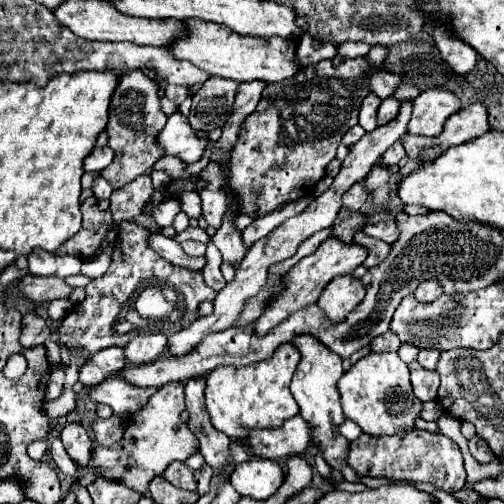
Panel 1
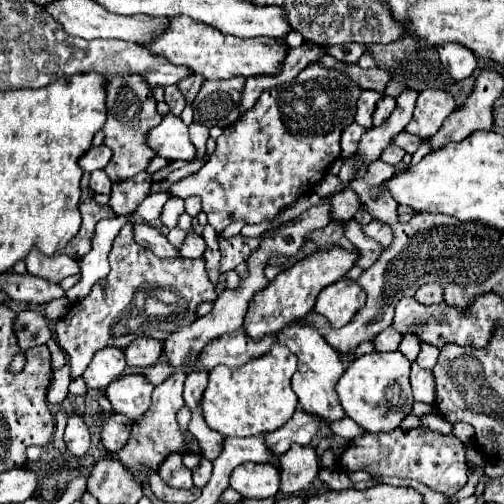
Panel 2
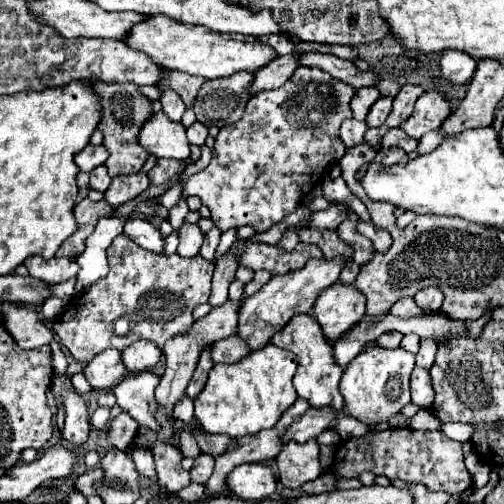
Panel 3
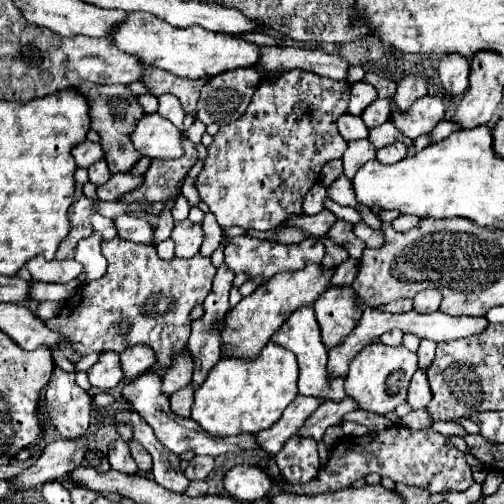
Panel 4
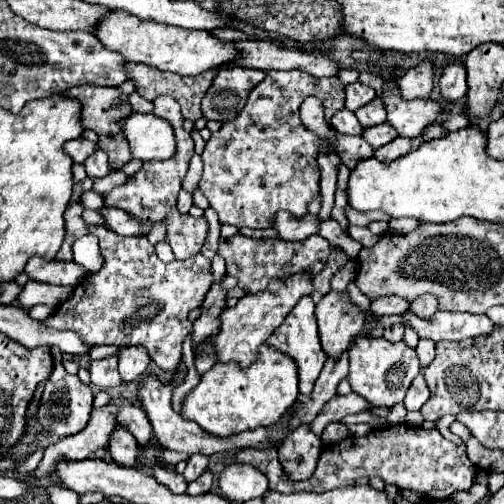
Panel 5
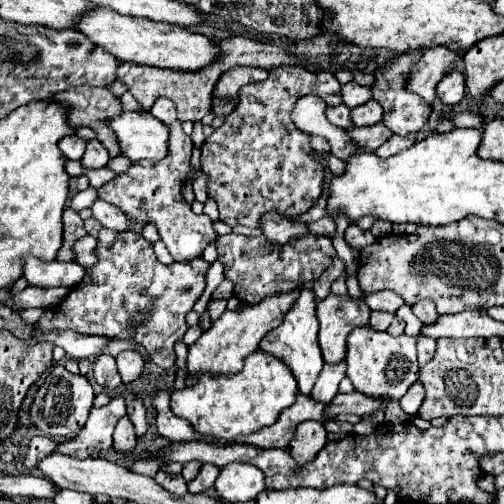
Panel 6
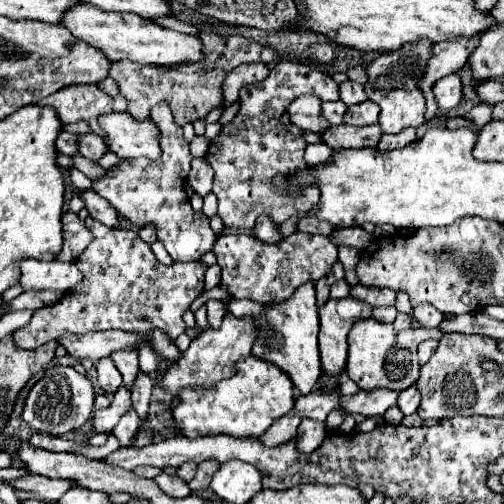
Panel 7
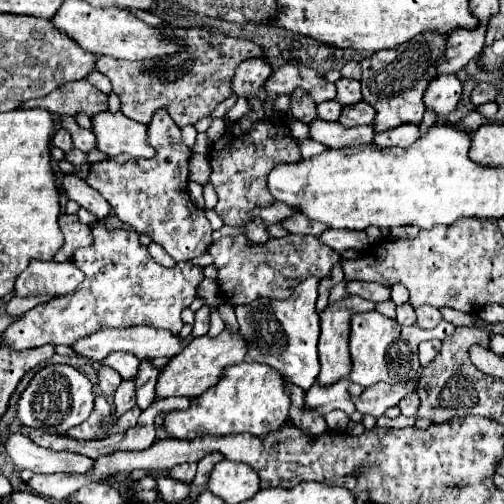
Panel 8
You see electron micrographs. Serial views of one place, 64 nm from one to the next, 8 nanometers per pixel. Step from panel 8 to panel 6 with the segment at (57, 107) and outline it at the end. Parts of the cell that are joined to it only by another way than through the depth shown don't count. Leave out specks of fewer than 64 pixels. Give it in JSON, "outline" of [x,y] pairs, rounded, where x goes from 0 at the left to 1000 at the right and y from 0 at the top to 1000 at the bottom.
{"outline":[[[135,175],[111,190],[123,206],[143,206],[139,218],[139,246],[143,250],[179,250],[206,294],[218,302],[218,313],[238,310],[234,278],[214,254],[214,238],[242,226],[242,202],[230,194],[214,175]]]}

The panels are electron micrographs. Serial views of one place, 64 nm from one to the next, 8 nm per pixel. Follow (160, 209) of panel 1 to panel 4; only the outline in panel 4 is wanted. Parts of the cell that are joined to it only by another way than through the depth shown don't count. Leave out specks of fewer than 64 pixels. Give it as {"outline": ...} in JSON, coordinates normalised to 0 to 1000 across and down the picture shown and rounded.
{"outline":[[[353,389],[345,413],[341,413],[341,433],[345,440],[357,440],[357,437],[369,437],[373,433],[373,417],[377,417],[377,405],[365,389]]]}

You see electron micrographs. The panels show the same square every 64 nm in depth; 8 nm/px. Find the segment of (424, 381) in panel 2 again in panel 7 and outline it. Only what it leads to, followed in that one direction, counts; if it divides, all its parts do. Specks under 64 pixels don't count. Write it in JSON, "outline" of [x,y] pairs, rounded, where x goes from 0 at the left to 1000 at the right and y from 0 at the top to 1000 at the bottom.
{"outline":[[[817,766],[817,770],[806,770],[802,778],[794,778],[790,782],[790,806],[794,806],[794,813],[806,825],[821,821],[829,813],[829,806],[833,806],[833,778],[829,778],[829,770]]]}

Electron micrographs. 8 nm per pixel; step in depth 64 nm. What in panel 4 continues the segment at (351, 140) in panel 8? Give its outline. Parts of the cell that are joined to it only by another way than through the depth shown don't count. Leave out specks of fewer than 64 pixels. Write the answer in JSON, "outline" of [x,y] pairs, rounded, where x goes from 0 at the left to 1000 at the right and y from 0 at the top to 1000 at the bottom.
{"outline":[[[774,238],[762,242],[754,254],[738,254],[730,278],[746,290],[758,294],[758,286],[782,286],[782,282],[802,282],[810,294],[821,286],[813,274],[806,274]]]}

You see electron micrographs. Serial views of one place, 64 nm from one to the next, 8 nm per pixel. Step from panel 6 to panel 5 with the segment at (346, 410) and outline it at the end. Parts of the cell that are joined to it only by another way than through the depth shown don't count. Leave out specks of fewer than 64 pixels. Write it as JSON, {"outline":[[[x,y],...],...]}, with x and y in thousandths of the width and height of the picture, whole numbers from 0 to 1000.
{"outline":[[[694,778],[690,786],[663,786],[659,794],[651,794],[651,802],[643,802],[627,833],[615,841],[615,853],[635,865],[655,837],[675,837],[687,821],[706,821],[726,810],[730,806],[722,802],[722,794],[714,794],[714,786],[706,786],[702,778]]]}

